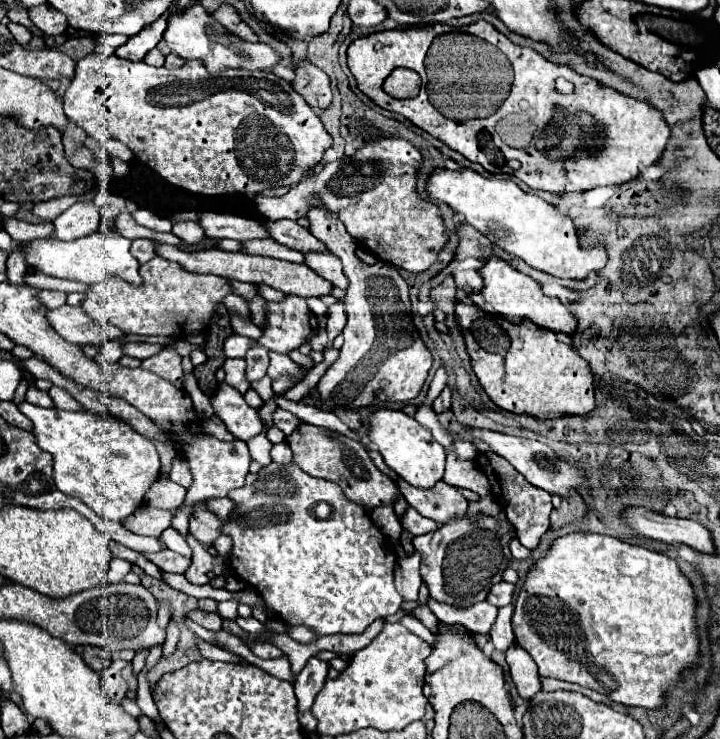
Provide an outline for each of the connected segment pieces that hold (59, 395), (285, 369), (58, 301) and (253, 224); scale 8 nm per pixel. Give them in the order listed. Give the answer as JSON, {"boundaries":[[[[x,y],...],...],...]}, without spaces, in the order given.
{"boundaries":[[[[53,385],[49,389],[49,395],[51,395],[55,407],[59,407],[59,409],[65,409],[65,411],[85,411],[83,405],[77,403],[77,401],[73,401],[73,397],[65,389],[61,389],[61,387]]],[[[269,353],[270,356],[270,368],[267,370],[267,375],[271,379],[279,379],[279,377],[289,377],[293,379],[295,383],[303,381],[305,379],[305,373],[301,371],[301,367],[291,361],[289,355],[281,355],[281,353]]],[[[41,291],[39,299],[41,299],[41,303],[45,303],[47,309],[55,309],[55,307],[61,307],[65,304],[66,293],[61,291]]],[[[201,213],[201,227],[205,229],[207,237],[215,239],[269,239],[269,231],[259,221],[231,213]]]]}

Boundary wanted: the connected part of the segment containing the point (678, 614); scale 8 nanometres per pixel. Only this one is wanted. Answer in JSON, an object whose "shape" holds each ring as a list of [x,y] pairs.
{"shape":[[[569,533],[565,537],[559,537],[553,541],[551,549],[543,559],[537,561],[535,569],[529,571],[527,581],[519,593],[515,615],[513,615],[513,631],[515,631],[515,643],[521,645],[537,663],[541,677],[553,677],[569,683],[577,683],[589,689],[595,689],[599,693],[609,695],[613,701],[623,703],[627,707],[645,707],[645,709],[657,709],[665,705],[665,699],[671,689],[679,687],[679,681],[687,669],[693,669],[699,665],[699,633],[697,633],[697,597],[693,591],[691,581],[681,573],[675,559],[649,551],[645,547],[637,547],[625,541],[619,541],[615,537],[607,535],[593,535],[593,533]]]}

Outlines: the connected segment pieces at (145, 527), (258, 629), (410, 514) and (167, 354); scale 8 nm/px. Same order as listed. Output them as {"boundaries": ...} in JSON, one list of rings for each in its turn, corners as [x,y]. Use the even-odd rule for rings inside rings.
{"boundaries":[[[[145,505],[135,511],[131,519],[127,519],[123,525],[137,535],[151,535],[159,537],[171,523],[173,511],[147,511]]],[[[237,617],[235,621],[237,621],[237,625],[239,625],[241,629],[245,629],[247,633],[263,633],[263,631],[265,631],[265,625],[259,623],[255,617],[249,617],[249,619]]],[[[409,507],[407,513],[403,515],[403,527],[405,527],[409,533],[413,533],[413,535],[425,535],[425,533],[435,531],[439,525],[437,525],[435,521],[431,521],[431,519],[419,515],[413,507]]],[[[167,347],[161,353],[145,359],[141,367],[145,367],[145,369],[149,369],[149,371],[165,377],[165,379],[169,379],[171,383],[177,383],[179,387],[183,387],[183,383],[181,383],[181,377],[183,377],[181,355],[173,347]]]]}

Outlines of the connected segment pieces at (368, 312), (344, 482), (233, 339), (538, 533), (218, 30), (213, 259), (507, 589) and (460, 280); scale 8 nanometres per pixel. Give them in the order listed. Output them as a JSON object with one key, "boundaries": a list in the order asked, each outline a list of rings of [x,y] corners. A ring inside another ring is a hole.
{"boundaries":[[[[319,207],[309,211],[307,219],[311,223],[309,231],[343,261],[343,271],[349,277],[349,289],[343,301],[347,309],[347,325],[343,329],[345,343],[341,347],[341,355],[317,383],[321,403],[313,401],[309,395],[303,401],[315,403],[323,411],[335,411],[371,407],[379,401],[415,399],[429,375],[433,355],[429,353],[415,325],[411,323],[413,313],[409,301],[409,285],[391,263],[363,263],[355,253],[355,239],[347,233],[337,215]]],[[[301,423],[293,435],[287,439],[293,455],[295,455],[295,463],[311,477],[319,477],[319,479],[327,479],[333,481],[341,487],[341,491],[345,493],[347,499],[355,501],[357,505],[365,505],[365,507],[383,507],[383,505],[393,505],[399,489],[395,485],[395,481],[387,475],[383,475],[373,461],[369,459],[365,447],[359,441],[353,441],[345,435],[333,433],[329,429],[323,427],[315,427],[309,423]]],[[[233,334],[231,337],[225,339],[223,343],[223,353],[231,359],[237,359],[237,357],[245,357],[247,349],[253,345],[255,341],[249,339],[249,337],[241,337],[241,335]]],[[[483,453],[477,463],[481,465],[483,473],[487,475],[489,483],[491,483],[491,493],[493,497],[501,503],[507,519],[517,527],[519,533],[519,541],[523,547],[527,549],[535,549],[539,545],[539,539],[547,533],[549,529],[549,515],[553,511],[553,503],[551,503],[551,495],[533,487],[531,483],[525,483],[525,477],[515,471],[513,467],[509,467],[509,463],[505,463],[505,459],[501,459],[495,453]]],[[[199,3],[189,7],[189,11],[185,11],[185,15],[173,15],[173,19],[169,19],[169,27],[167,27],[163,39],[167,41],[171,53],[175,53],[177,57],[181,57],[185,61],[201,61],[207,67],[207,71],[213,75],[223,69],[247,69],[247,71],[267,71],[269,73],[281,61],[281,55],[275,49],[271,49],[269,45],[249,43],[249,41],[243,41],[243,39],[235,37],[233,33],[229,33]]],[[[155,243],[155,251],[159,257],[179,263],[181,267],[185,267],[185,271],[191,271],[191,273],[211,273],[211,275],[237,279],[237,281],[245,281],[245,283],[255,283],[255,285],[265,283],[283,293],[305,295],[305,297],[323,297],[333,291],[333,285],[327,279],[323,279],[321,275],[317,275],[313,269],[309,269],[303,263],[299,265],[299,263],[279,261],[279,259],[271,259],[271,257],[247,255],[247,253],[227,253],[221,249],[205,249],[205,251],[197,251],[197,253],[187,253],[187,251],[181,251],[179,247],[165,245],[165,243]]],[[[501,581],[497,587],[493,587],[487,601],[495,607],[503,607],[503,605],[509,605],[513,601],[513,593],[515,593],[515,585]]],[[[467,269],[467,271],[457,271],[453,275],[455,279],[455,285],[457,285],[457,293],[459,293],[459,299],[465,299],[469,297],[471,293],[479,293],[481,287],[483,287],[483,277],[477,269]]]]}

